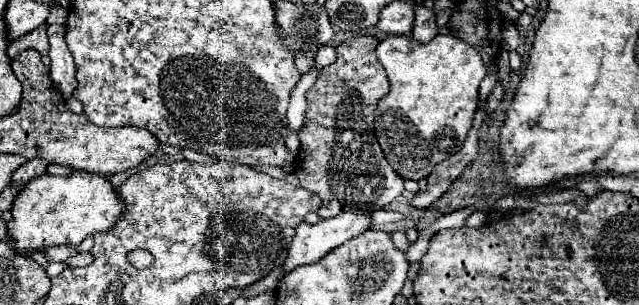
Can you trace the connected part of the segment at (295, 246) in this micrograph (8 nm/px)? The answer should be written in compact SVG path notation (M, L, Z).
M345 211L341 215L335 215L335 217L329 217L329 219L323 219L319 221L317 225L309 225L309 223L301 223L297 225L295 229L295 235L293 235L293 243L289 247L289 253L287 253L287 261L285 261L285 273L299 267L299 265L309 265L309 263L317 263L323 255L327 255L331 249L335 249L337 245L365 233L369 227L371 227L371 219L373 215L371 213L357 213L357 211Z

